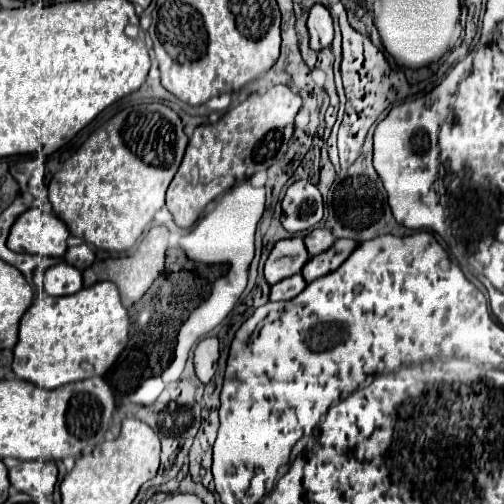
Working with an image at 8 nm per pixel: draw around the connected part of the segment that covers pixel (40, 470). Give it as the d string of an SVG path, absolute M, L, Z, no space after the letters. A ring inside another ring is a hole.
M46 461L20 463L14 471L10 469L10 481L12 479L14 479L14 487L18 491L30 493L30 487L34 487L36 493L52 495L56 479L58 479L58 467L56 467L54 461L48 461L48 463Z

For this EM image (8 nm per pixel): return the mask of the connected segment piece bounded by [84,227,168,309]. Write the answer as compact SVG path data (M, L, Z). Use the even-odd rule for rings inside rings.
M152 227L132 255L116 257L116 259L110 257L110 259L94 263L90 269L86 269L84 271L84 285L92 285L98 281L112 281L120 291L124 307L130 309L138 299L142 299L142 295L150 289L154 279L164 271L166 247L168 247L168 229L166 227Z

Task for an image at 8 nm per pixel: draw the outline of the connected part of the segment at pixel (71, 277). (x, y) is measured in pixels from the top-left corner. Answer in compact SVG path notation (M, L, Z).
M62 261L62 263L46 269L44 289L52 297L74 295L76 291L82 289L82 273L76 267L72 267L66 261Z

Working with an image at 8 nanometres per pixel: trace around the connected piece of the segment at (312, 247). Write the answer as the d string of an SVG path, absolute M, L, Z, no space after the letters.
M320 227L320 229L312 229L310 233L306 233L304 241L306 241L306 247L308 247L310 255L318 255L318 253L326 251L336 241L336 237L330 229Z

